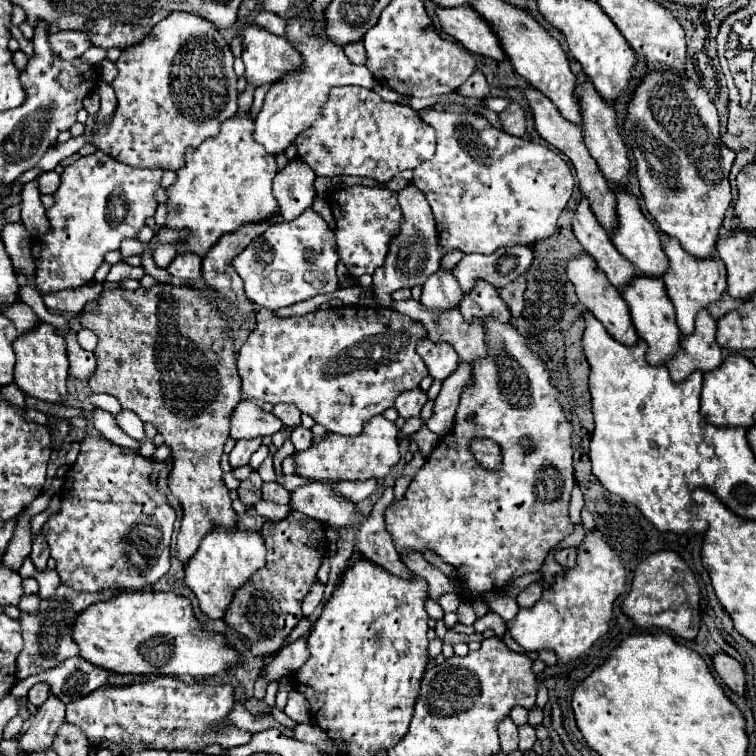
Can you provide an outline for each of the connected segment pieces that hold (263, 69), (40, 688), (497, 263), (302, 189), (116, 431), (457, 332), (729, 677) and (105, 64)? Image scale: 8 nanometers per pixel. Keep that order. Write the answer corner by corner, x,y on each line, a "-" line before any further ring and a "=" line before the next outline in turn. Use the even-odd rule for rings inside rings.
243,25
241,31
239,31
239,35
243,37
245,79
253,87
271,85
279,77
285,77
285,75
297,71
303,65
303,57
299,55
299,51
295,51
295,47
285,37
277,37
277,35
269,33
269,31
265,31
265,29
255,27
255,25
=
37,683
37,685
33,685
31,691
29,691
29,695
27,695
27,699
29,699
35,707
43,705
43,701
45,701
47,697
49,697
49,685
47,685
47,683
=
529,245
499,249
493,255
463,255
453,269
459,287
467,293
475,287
477,279
491,283
493,287
505,287
523,275
533,261
533,249
=
301,159
287,163
283,171
273,179
273,195
279,201
283,221
299,217
315,199
315,173
=
95,409
95,413
93,413
93,427
95,427
105,439
109,439
109,441
115,443
115,445
127,447
127,449
131,449
131,451
137,451
137,449
139,449
139,441
135,441
135,439
131,439
127,433
123,433
121,427
117,425
115,417
113,417
111,413
103,411
103,409
=
415,299
395,301
395,303
391,305
391,309
399,311
399,313
403,313
403,315
415,319
415,321
421,321
421,323
425,325
425,329
429,331
429,339
431,339
433,343
449,343
449,345
457,351
461,363
469,363
469,365
471,365
473,361
477,361
477,359
481,359
481,357
487,355
487,343
485,343
485,327
483,327
483,321
477,321
477,319
475,319
473,323
467,323
467,321
463,319
463,315
459,313
459,309
443,311
443,313
439,313
439,311
429,311
429,309
421,307
421,303
415,301
=
719,653
713,657
713,665
715,665
715,671
721,677
721,681
731,691
735,691
737,695
745,693
745,671
739,665
739,661
735,661
733,657
729,657
725,653
=
101,61
101,63
99,63
99,75
101,75
103,81
111,83
111,81
115,79
115,75
117,75
115,63
111,63
111,61

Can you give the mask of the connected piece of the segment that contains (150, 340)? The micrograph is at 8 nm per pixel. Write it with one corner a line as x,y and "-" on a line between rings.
155,285
151,289
105,289
97,301
97,309
81,311
77,317
83,327
91,329
99,337
95,349
95,375
91,375
89,387
93,393
107,393
119,399
123,409
137,413
145,423
153,423
163,435
165,443
171,445
173,467
169,475
169,491
181,501
183,521
177,535
177,559
187,563
205,533
211,529
235,529
237,515
231,509
229,489
221,481
219,459
223,455
223,445
229,439
229,419
231,411
239,403
241,383
235,365
233,339
227,333
227,321
221,313
201,295
201,291
191,287

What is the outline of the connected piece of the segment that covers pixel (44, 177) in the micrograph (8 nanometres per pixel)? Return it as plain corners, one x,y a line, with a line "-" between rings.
41,173
37,177
37,187
39,187
39,193
53,195
53,191
57,191
57,187
59,187
59,175
57,173

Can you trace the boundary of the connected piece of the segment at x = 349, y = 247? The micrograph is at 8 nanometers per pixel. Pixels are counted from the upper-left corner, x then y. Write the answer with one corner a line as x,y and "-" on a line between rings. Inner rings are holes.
351,187
343,191
333,191
329,197
331,211
337,221
335,237
337,237
337,253
341,261
345,263
349,275
361,277
365,273
373,275
377,267
383,265
389,241
397,235
399,225
401,225
401,209
397,205
397,193
385,189
385,187
-
341,197
347,197
343,201

